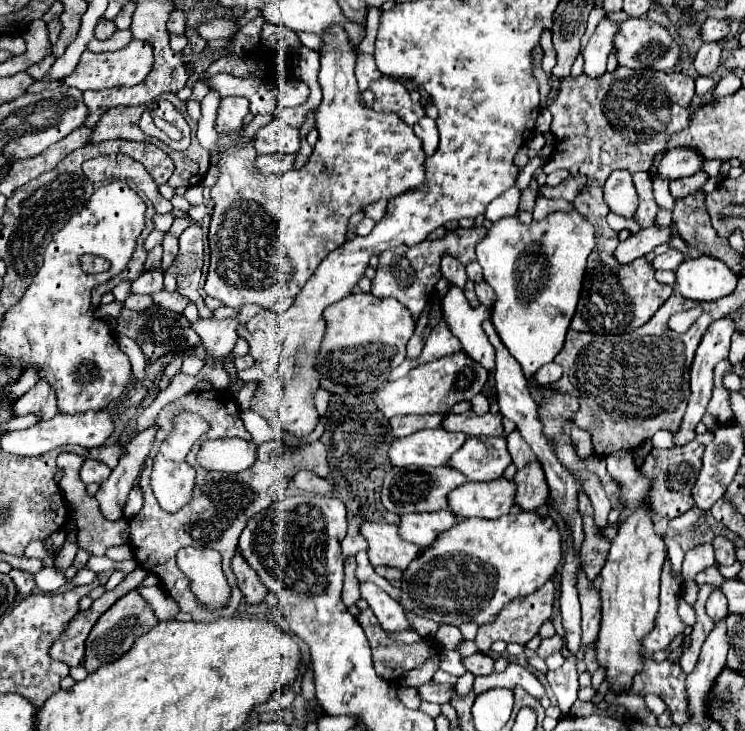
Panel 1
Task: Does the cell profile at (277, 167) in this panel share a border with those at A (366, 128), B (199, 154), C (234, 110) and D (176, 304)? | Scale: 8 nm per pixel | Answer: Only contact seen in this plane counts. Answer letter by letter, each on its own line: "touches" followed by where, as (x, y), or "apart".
A: touches (266, 173)
B: apart
C: apart
D: apart

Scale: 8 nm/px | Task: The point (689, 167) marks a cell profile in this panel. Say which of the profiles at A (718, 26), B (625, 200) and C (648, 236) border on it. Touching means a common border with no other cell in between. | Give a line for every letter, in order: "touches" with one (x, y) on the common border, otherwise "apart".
A: apart
B: apart
C: apart

